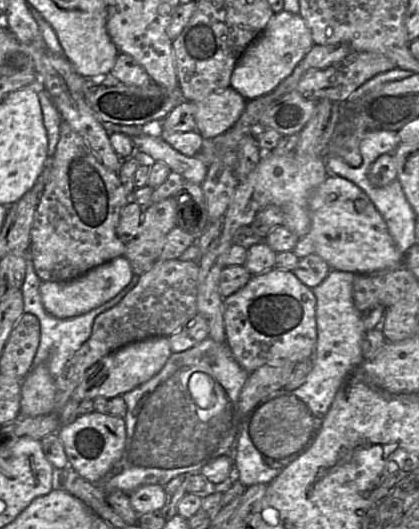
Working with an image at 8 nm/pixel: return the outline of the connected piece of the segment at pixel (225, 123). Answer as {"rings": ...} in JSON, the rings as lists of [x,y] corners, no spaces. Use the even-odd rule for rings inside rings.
{"rings":[[[232,87],[211,93],[195,103],[196,130],[203,139],[228,131],[239,119],[247,100]]]}

